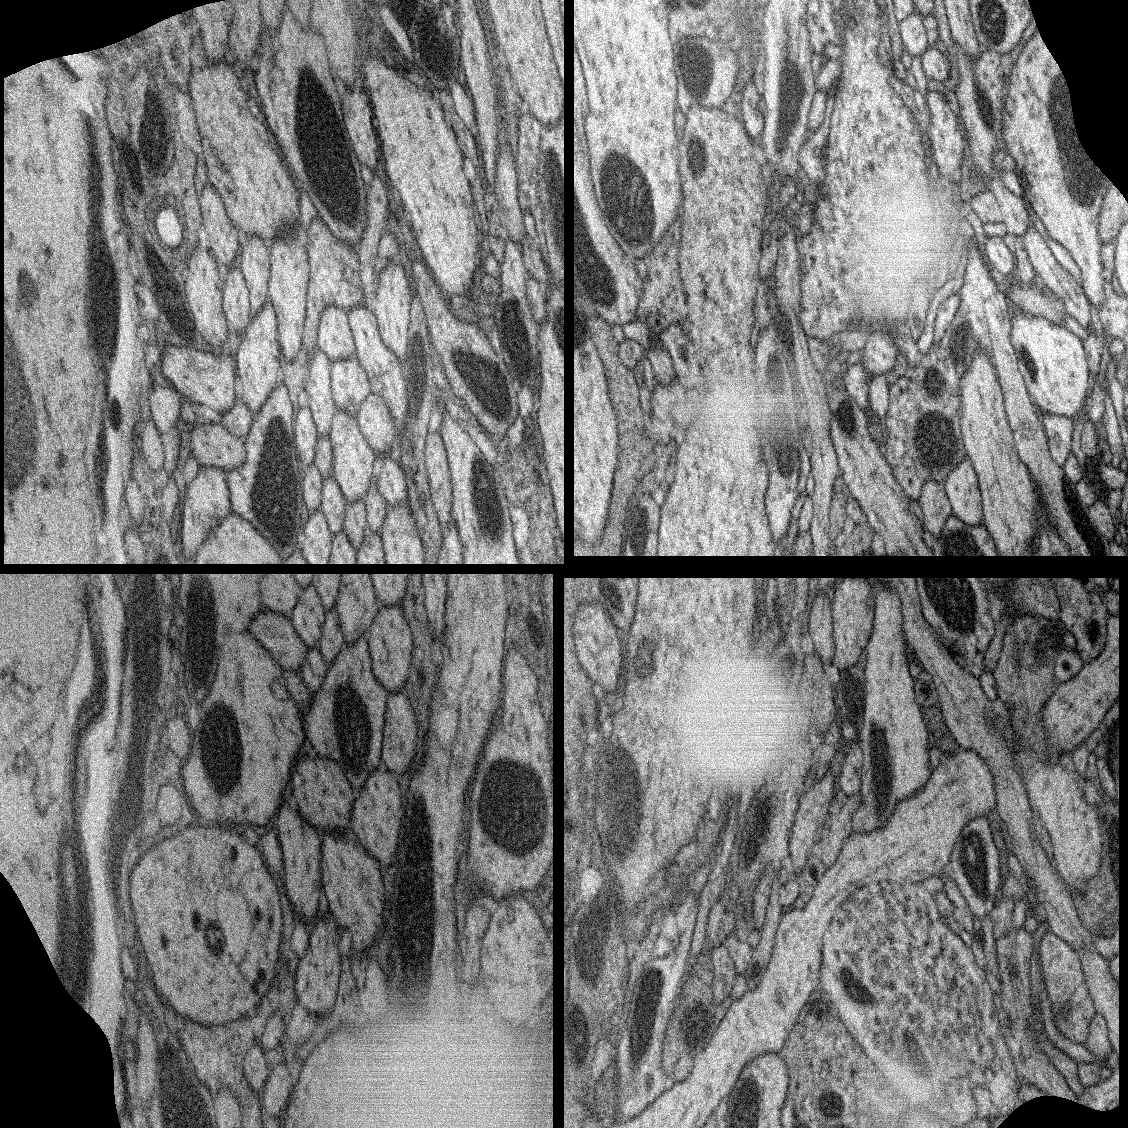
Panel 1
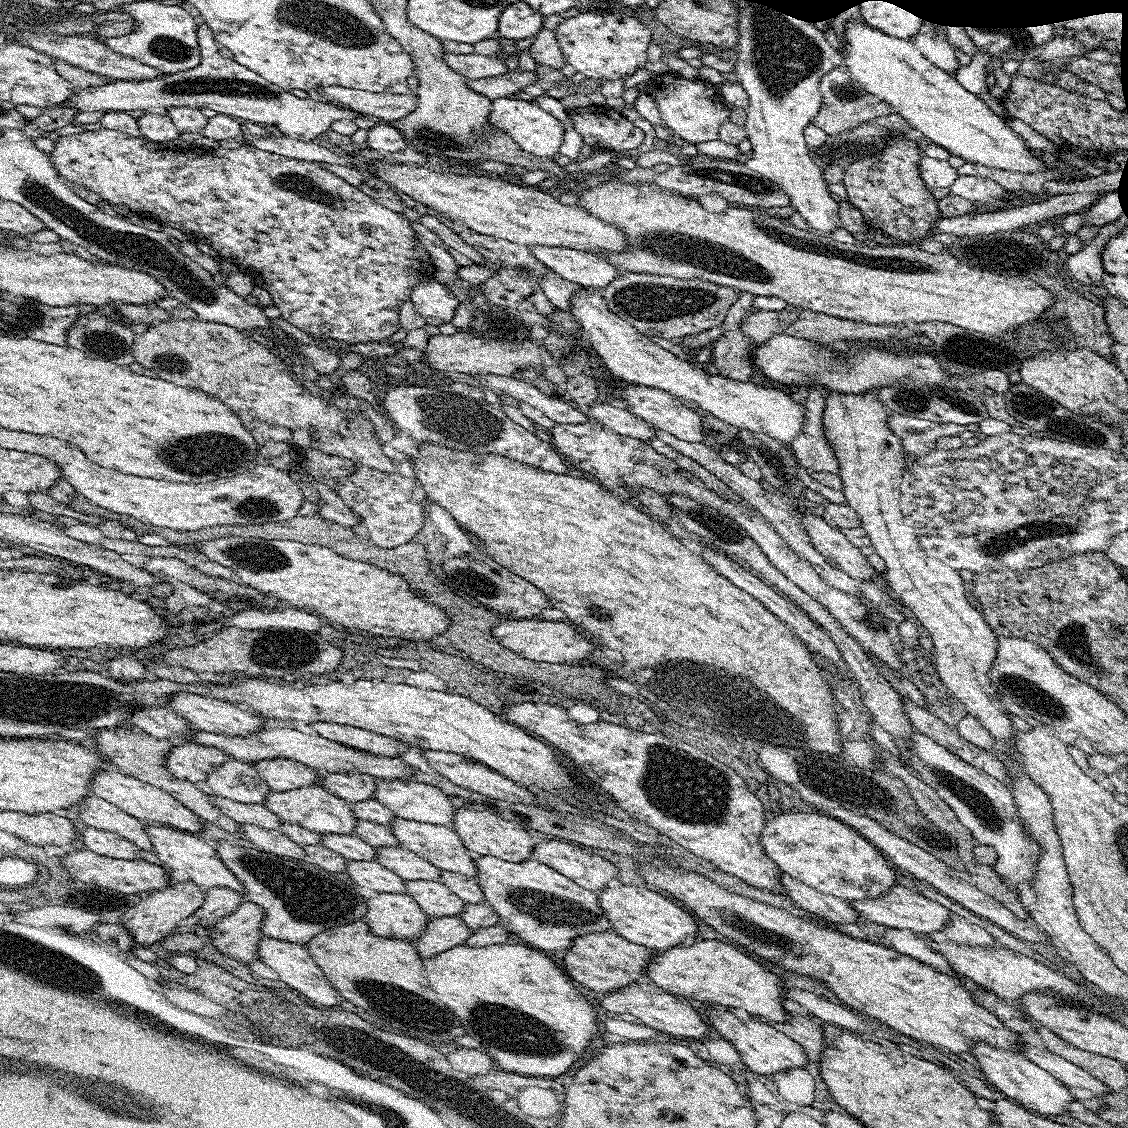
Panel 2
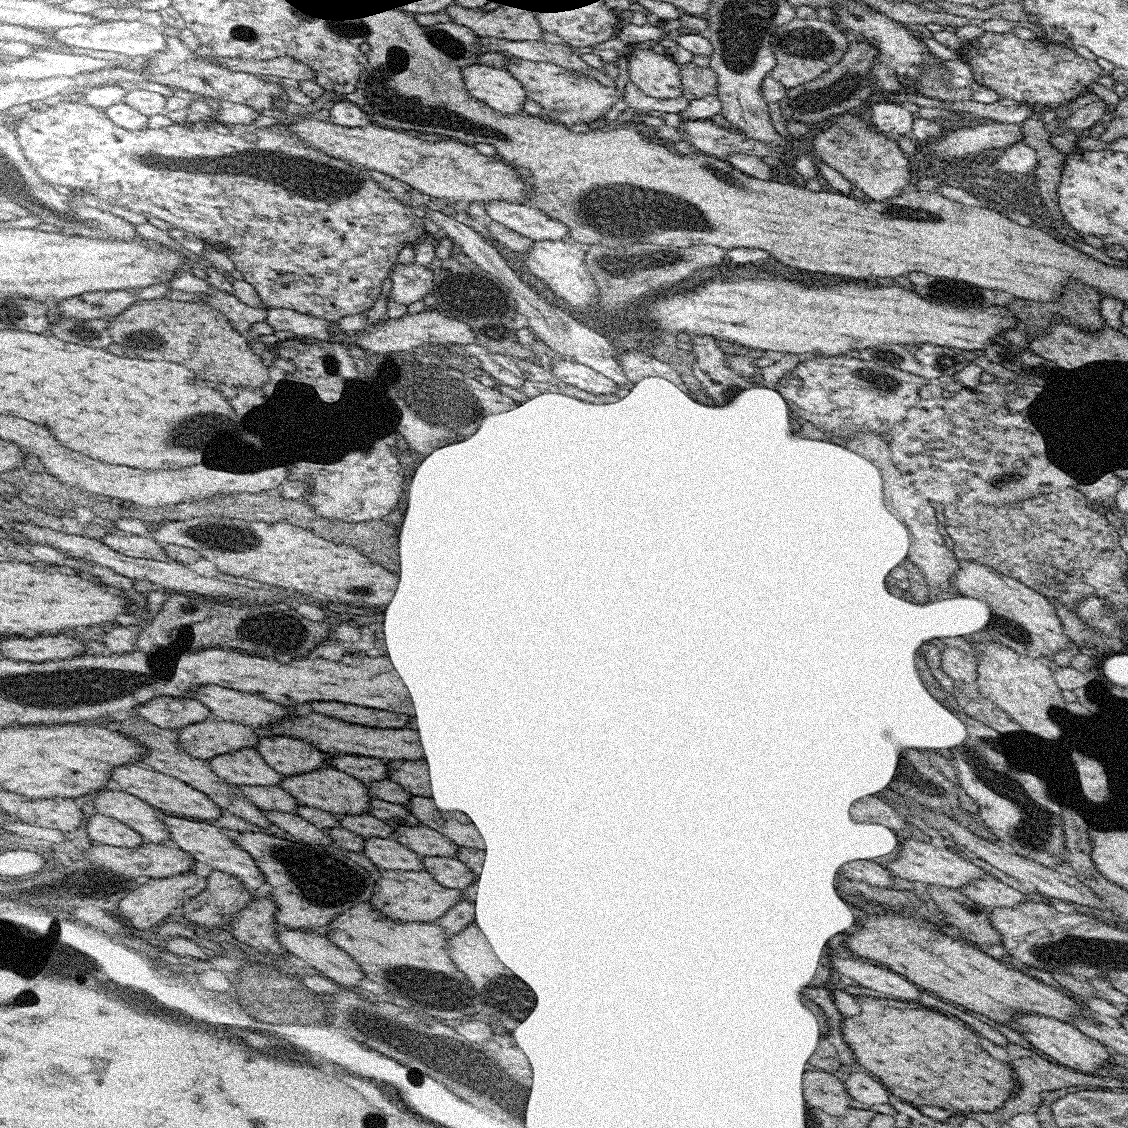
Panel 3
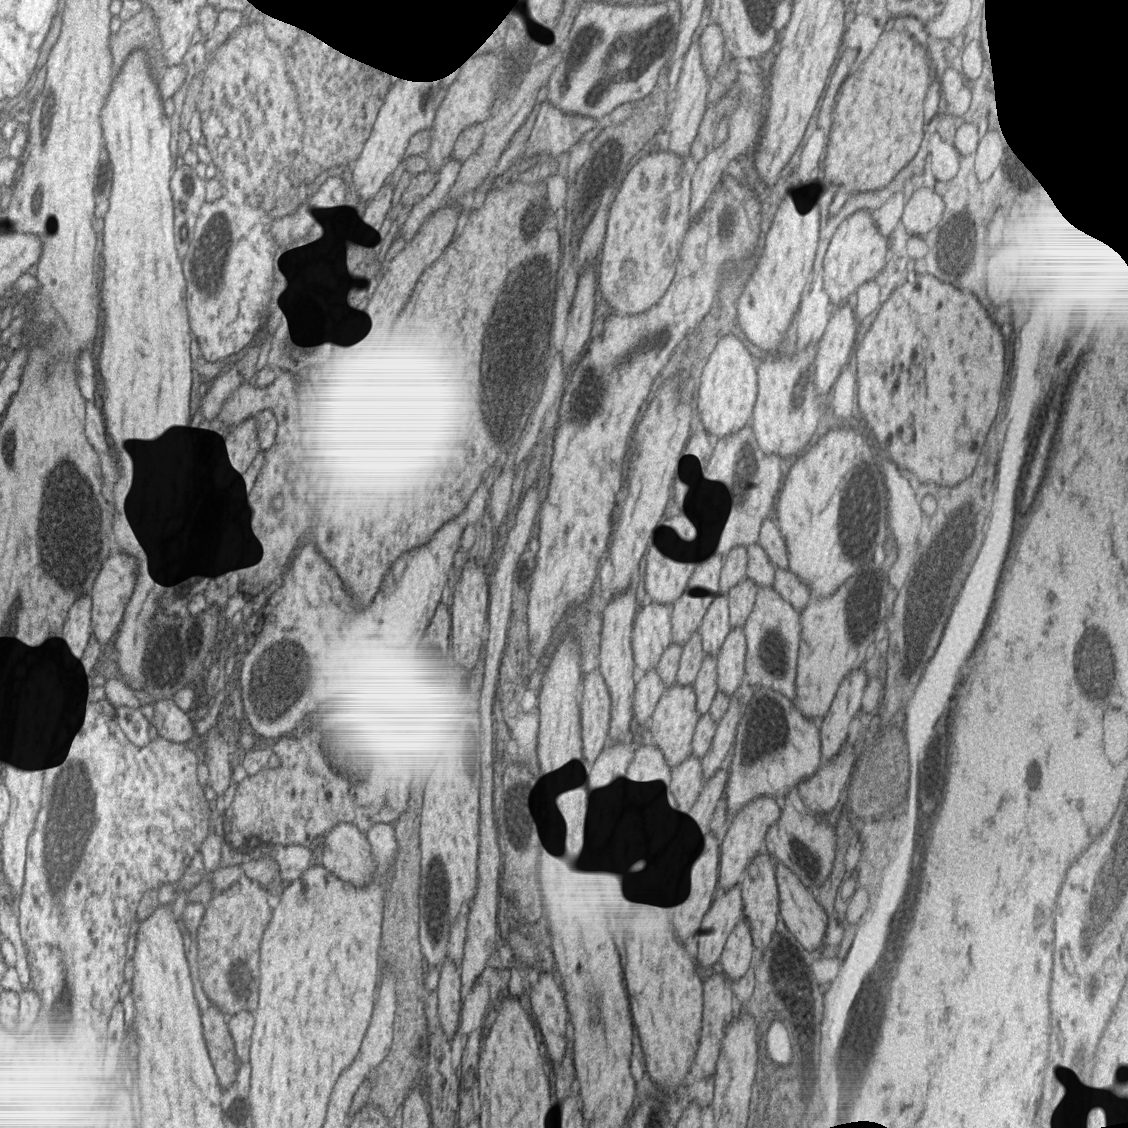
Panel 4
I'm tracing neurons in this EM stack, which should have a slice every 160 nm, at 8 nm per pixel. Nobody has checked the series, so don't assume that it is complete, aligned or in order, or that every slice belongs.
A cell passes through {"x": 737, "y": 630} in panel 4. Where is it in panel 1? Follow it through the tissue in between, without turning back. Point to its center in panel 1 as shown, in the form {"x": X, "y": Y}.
{"x": 316, "y": 546}

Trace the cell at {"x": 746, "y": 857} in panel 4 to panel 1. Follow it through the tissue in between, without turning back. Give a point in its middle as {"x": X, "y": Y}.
{"x": 257, "y": 361}

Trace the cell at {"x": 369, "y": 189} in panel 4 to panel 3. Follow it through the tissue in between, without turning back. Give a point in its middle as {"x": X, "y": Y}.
{"x": 1014, "y": 615}

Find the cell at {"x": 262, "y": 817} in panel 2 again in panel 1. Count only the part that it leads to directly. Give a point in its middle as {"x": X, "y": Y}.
{"x": 321, "y": 408}

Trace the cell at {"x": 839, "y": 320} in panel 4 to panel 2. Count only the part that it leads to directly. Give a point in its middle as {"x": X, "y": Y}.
{"x": 658, "y": 1009}

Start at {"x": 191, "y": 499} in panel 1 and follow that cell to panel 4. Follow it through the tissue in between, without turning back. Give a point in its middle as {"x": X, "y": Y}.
{"x": 848, "y": 701}

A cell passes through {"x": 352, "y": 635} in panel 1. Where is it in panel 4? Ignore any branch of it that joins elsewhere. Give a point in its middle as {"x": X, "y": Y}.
{"x": 688, "y": 610}

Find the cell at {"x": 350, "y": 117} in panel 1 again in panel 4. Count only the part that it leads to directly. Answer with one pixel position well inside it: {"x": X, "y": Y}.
{"x": 549, "y": 1006}

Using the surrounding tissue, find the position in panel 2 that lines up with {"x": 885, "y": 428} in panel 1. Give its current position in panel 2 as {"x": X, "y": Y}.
{"x": 495, "y": 315}

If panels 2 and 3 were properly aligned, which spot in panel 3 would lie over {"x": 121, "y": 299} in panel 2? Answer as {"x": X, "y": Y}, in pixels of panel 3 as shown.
{"x": 91, "y": 283}

